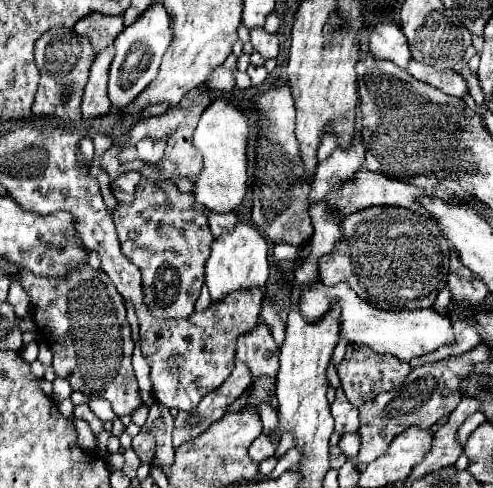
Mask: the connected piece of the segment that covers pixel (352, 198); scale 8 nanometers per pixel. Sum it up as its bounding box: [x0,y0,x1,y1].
[325,168,429,216]

